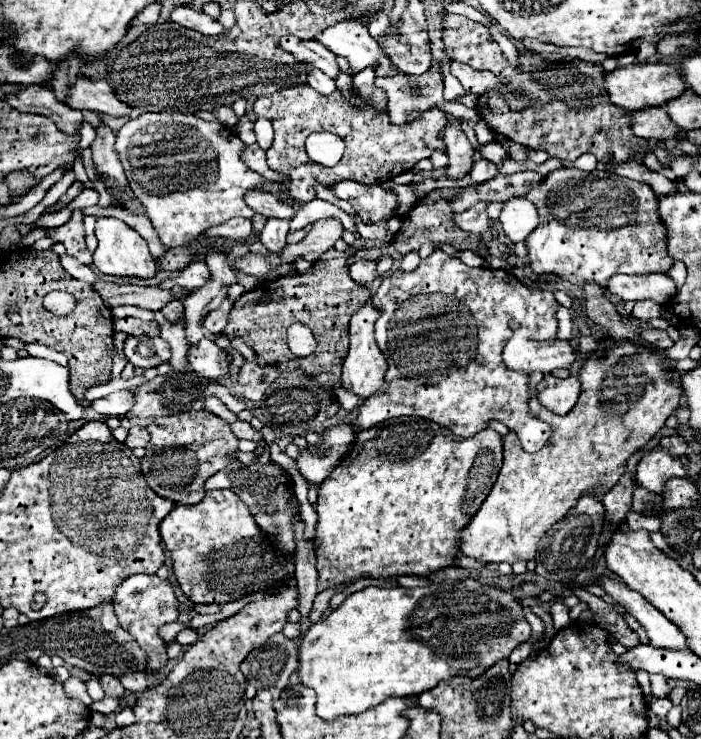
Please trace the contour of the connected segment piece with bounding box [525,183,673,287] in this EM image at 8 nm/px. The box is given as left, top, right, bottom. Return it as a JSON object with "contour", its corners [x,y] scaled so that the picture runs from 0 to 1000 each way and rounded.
{"contour":[[[920,248],[903,250],[903,261],[909,269],[909,294],[912,299],[903,304],[880,307],[872,313],[857,313],[852,307],[817,307],[803,299],[775,299],[769,307],[752,321],[749,332],[755,340],[755,361],[760,369],[792,369],[820,386],[832,380],[852,380],[857,388],[866,386],[866,378],[877,369],[892,372],[917,372],[954,367],[960,359],[960,348],[951,342],[951,313],[949,302],[940,294],[940,269],[932,256]]]}

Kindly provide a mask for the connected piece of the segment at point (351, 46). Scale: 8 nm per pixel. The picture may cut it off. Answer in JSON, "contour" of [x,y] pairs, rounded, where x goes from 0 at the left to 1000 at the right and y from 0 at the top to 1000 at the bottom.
{"contour":[[[486,28],[449,47],[449,55],[464,61],[478,74],[495,77],[501,96],[509,99],[521,91],[535,91],[535,104],[563,104],[572,101],[561,91],[555,74],[544,69],[538,55],[526,47],[515,28]]]}

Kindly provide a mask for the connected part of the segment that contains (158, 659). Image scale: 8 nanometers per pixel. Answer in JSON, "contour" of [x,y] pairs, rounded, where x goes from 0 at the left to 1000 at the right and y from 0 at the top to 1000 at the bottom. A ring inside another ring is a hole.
{"contour":[[[187,778],[184,783],[175,783],[167,792],[161,819],[173,848],[184,854],[195,865],[201,878],[210,884],[210,905],[213,908],[233,905],[241,897],[241,889],[238,889],[238,873],[224,854],[227,848],[255,838],[255,813],[250,808],[244,789],[238,783],[227,783],[224,778]]]}

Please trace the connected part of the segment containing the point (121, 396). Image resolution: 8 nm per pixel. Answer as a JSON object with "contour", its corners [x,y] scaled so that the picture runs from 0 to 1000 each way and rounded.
{"contour":[[[167,529],[153,537],[136,540],[130,545],[130,553],[136,553],[144,562],[153,562],[153,564],[173,564],[190,551],[190,545],[193,545],[193,540],[184,529]]]}

